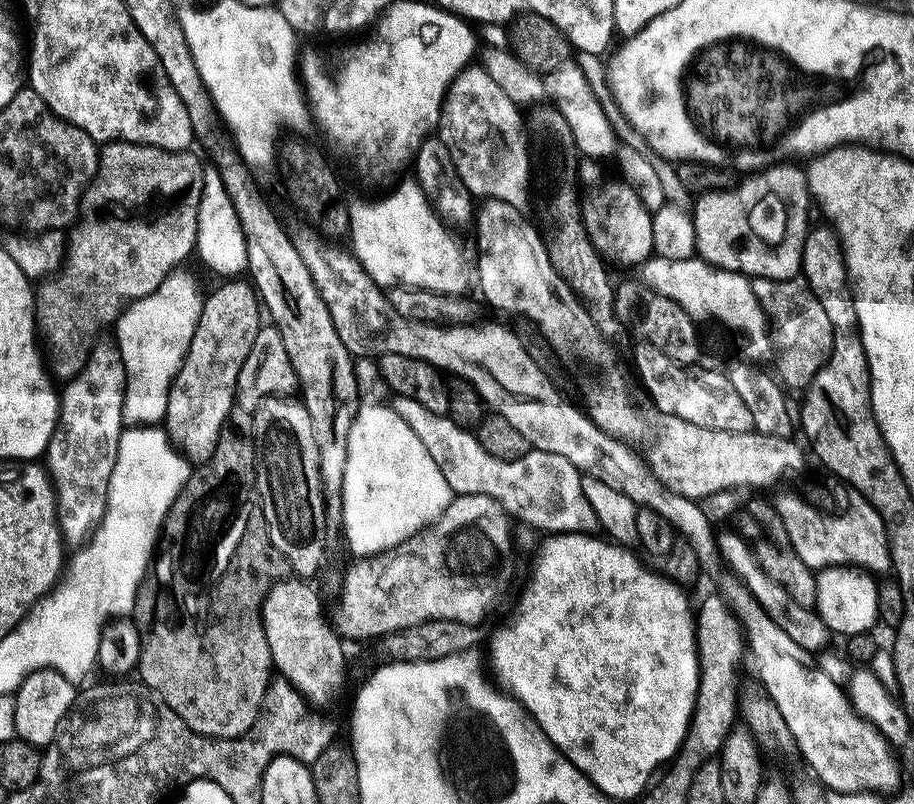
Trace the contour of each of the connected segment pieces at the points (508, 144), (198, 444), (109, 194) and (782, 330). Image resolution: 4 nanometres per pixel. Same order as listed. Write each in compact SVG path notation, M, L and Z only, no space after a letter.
M465 66L452 79L444 94L444 105L440 108L438 135L446 150L452 155L456 173L462 178L468 191L476 198L505 200L515 208L523 209L528 200L528 148L530 137L526 131L526 120L521 109L498 87L494 78L482 67Z
M228 278L203 301L190 346L182 366L173 378L162 424L173 448L193 465L202 466L214 454L220 431L229 423L232 404L237 403L236 383L262 326L262 304L258 293L244 278Z
M110 140L99 149L96 161L96 175L89 181L87 187L80 193L80 204L78 207L78 219L71 225L66 236L66 247L63 249L62 263L55 274L39 281L34 292L34 315L36 317L36 330L39 343L42 345L42 356L46 361L46 368L57 381L67 382L73 380L86 366L88 355L92 352L92 345L96 343L100 333L100 327L109 320L115 321L126 305L134 300L140 300L146 294L150 294L174 270L179 269L180 262L192 254L196 247L196 231L198 230L198 210L200 199L204 189L204 178L206 175L206 164L195 156L195 151L185 150L182 152L168 152L165 148L155 148L149 144L132 144L129 140Z
M803 275L790 280L756 278L752 280L752 289L768 317L770 344L773 349L776 347L776 368L780 371L783 387L788 390L811 388L816 376L832 357L834 346L834 330L826 310L822 310L822 302L814 298L814 290L810 290Z

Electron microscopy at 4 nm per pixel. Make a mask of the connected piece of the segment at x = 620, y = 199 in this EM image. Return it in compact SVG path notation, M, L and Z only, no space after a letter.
M584 158L578 164L578 184L582 189L580 201L580 219L582 232L596 247L597 257L609 260L612 264L621 264L628 268L631 264L640 264L649 255L653 255L652 215L642 202L639 192L623 179L607 180L597 161Z

